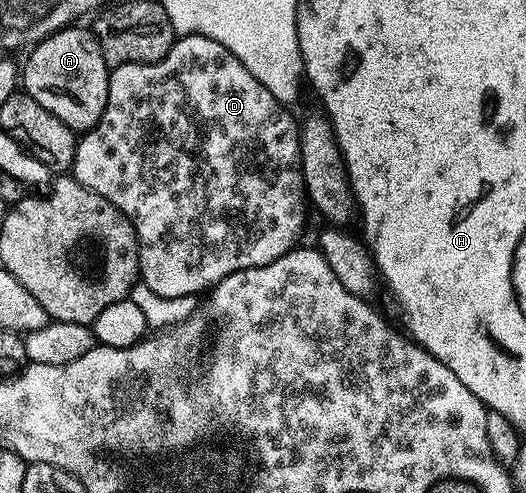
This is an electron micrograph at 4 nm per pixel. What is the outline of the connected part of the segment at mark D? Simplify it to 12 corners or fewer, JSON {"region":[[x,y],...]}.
{"region":[[197,33],[109,72],[70,173],[139,280],[299,242],[300,126]]}

